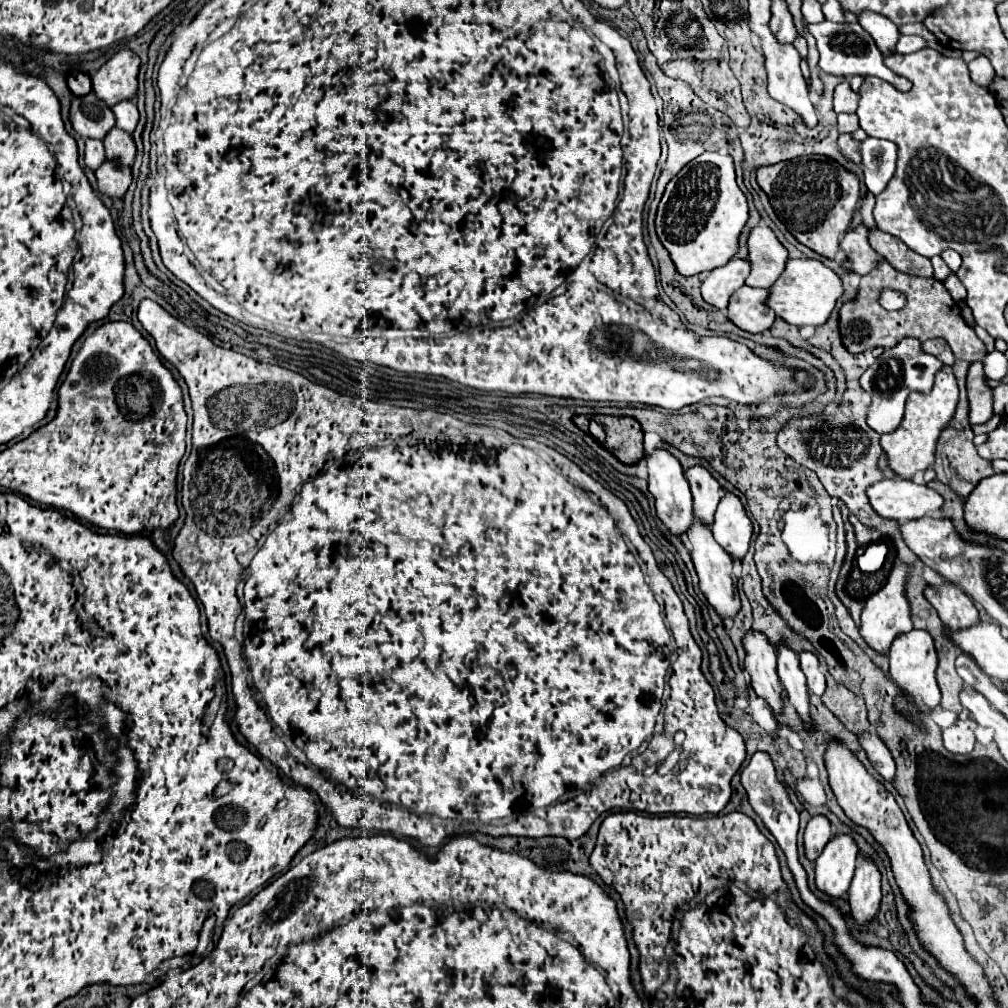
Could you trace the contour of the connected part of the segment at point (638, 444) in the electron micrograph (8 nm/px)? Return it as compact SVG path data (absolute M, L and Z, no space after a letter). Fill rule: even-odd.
M573 416L573 422L577 428L585 432L589 422L595 420L597 424L603 426L605 430L605 442L603 446L615 454L621 462L625 464L635 464L643 458L643 430L635 418L625 418L625 416Z

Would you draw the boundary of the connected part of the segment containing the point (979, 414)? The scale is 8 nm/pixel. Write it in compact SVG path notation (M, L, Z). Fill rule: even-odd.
M973 362L967 374L969 392L969 420L971 424L983 424L993 416L993 388L987 384L983 362Z

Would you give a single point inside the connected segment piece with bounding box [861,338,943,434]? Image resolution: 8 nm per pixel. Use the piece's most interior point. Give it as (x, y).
(898, 371)

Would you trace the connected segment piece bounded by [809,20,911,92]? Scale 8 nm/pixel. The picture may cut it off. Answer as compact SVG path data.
M819 22L819 24L809 24L811 34L817 40L817 48L819 48L819 68L827 74L835 74L835 76L877 76L885 82L891 82L895 88L907 92L911 88L911 82L899 74L895 74L893 70L889 70L883 62L883 54L881 50L877 50L877 44L873 42L873 38L859 26L859 24L833 24L833 22Z

